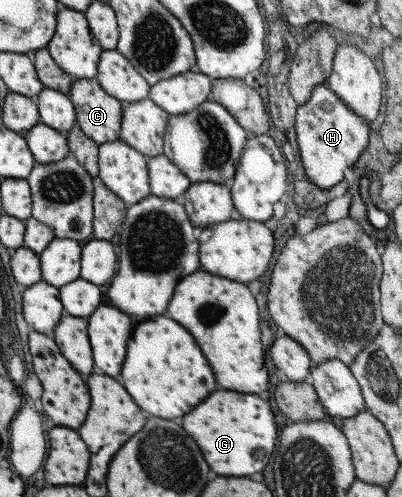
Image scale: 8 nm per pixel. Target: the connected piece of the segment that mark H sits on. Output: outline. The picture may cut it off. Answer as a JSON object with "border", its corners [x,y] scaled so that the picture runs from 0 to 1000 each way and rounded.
{"border":[[[808,165],[786,169],[756,209],[734,227],[734,284],[744,324],[761,358],[791,378],[813,382],[851,360],[861,336],[871,336],[910,298],[915,249],[886,225],[876,225]]]}

